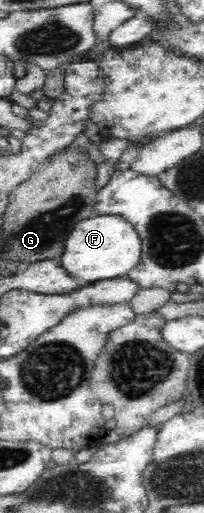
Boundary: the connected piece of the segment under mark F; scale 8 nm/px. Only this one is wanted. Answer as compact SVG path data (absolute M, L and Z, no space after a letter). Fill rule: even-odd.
M96 215L80 220L64 241L58 260L64 271L84 284L125 277L140 264L141 240L134 227L121 216Z

